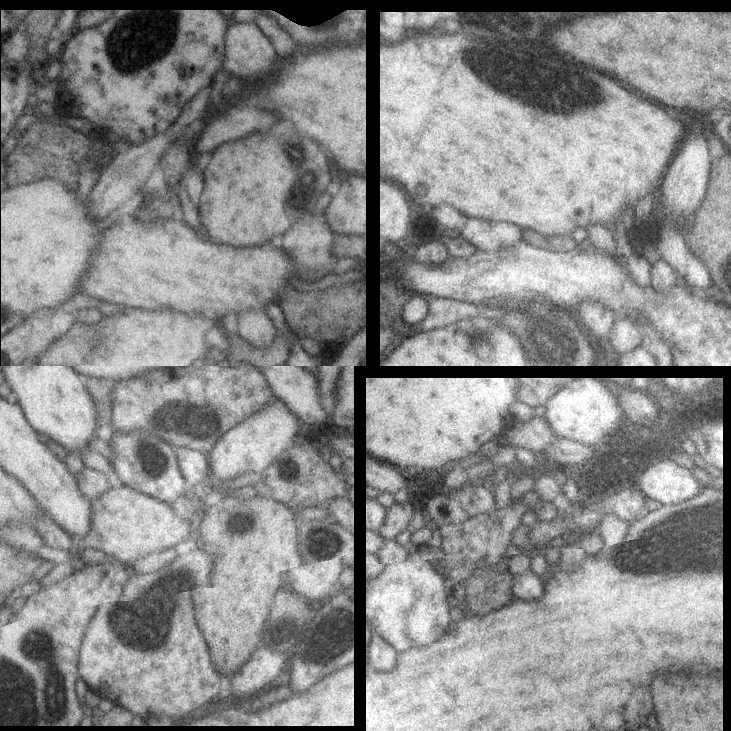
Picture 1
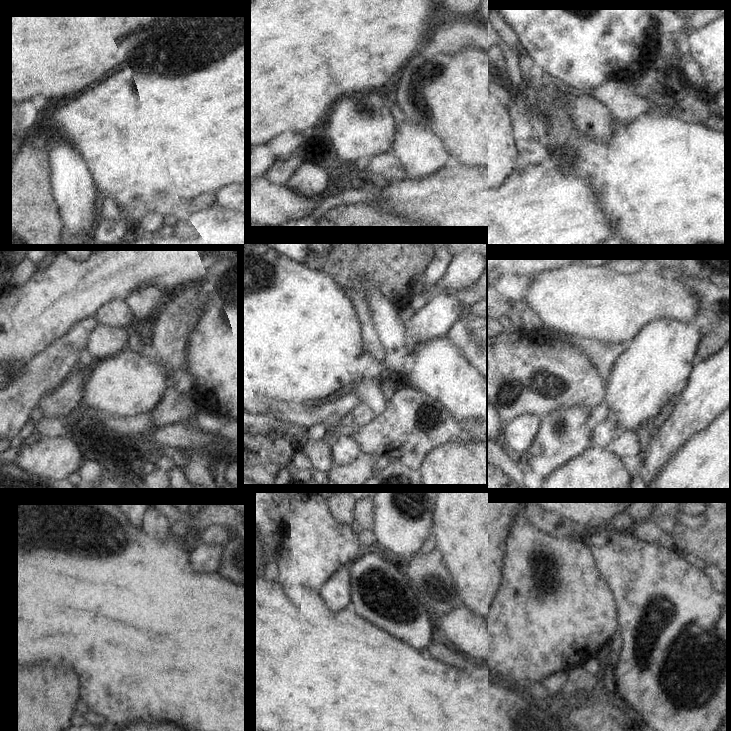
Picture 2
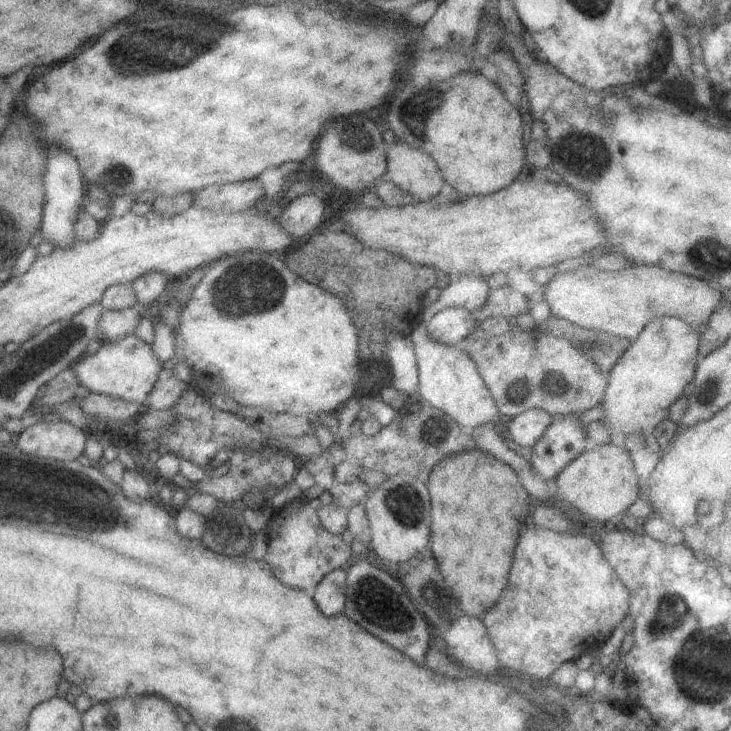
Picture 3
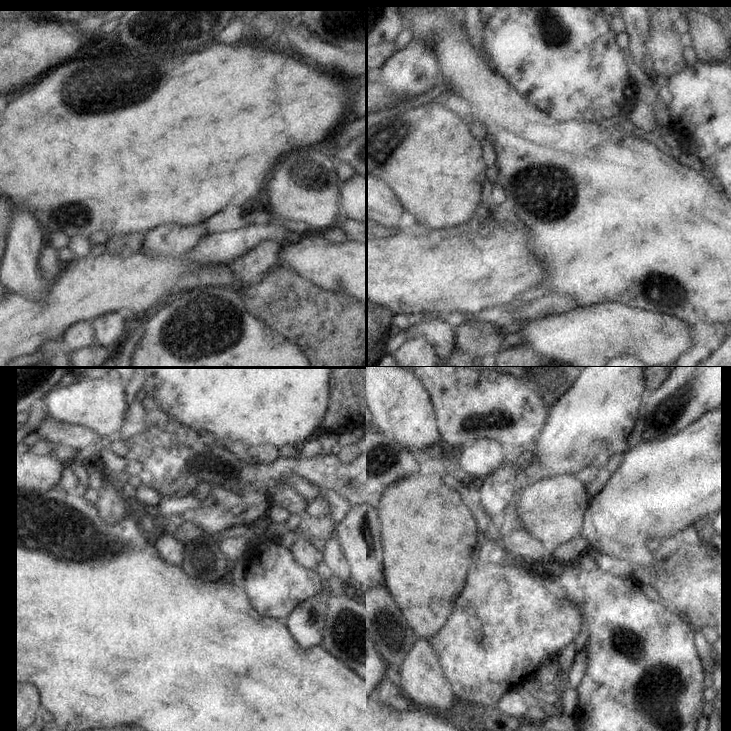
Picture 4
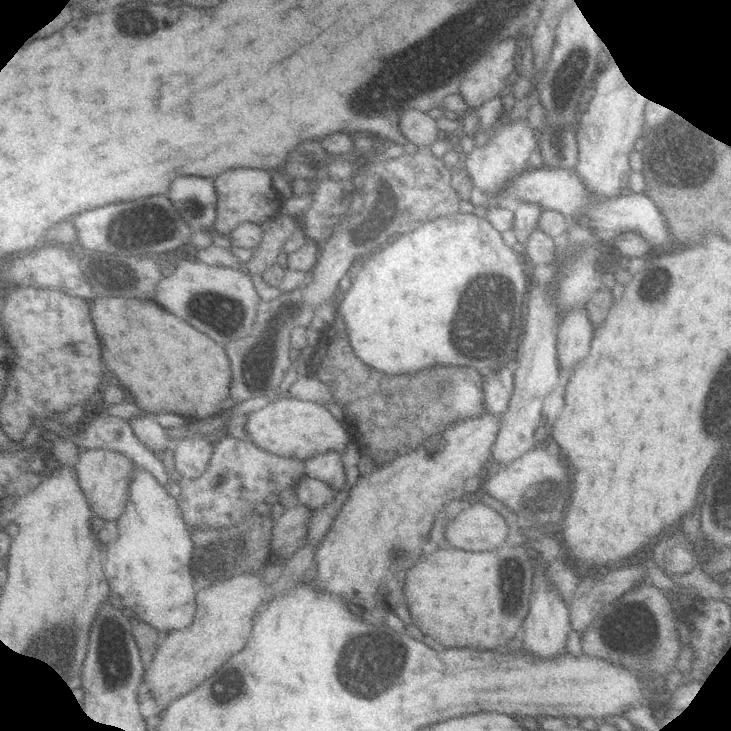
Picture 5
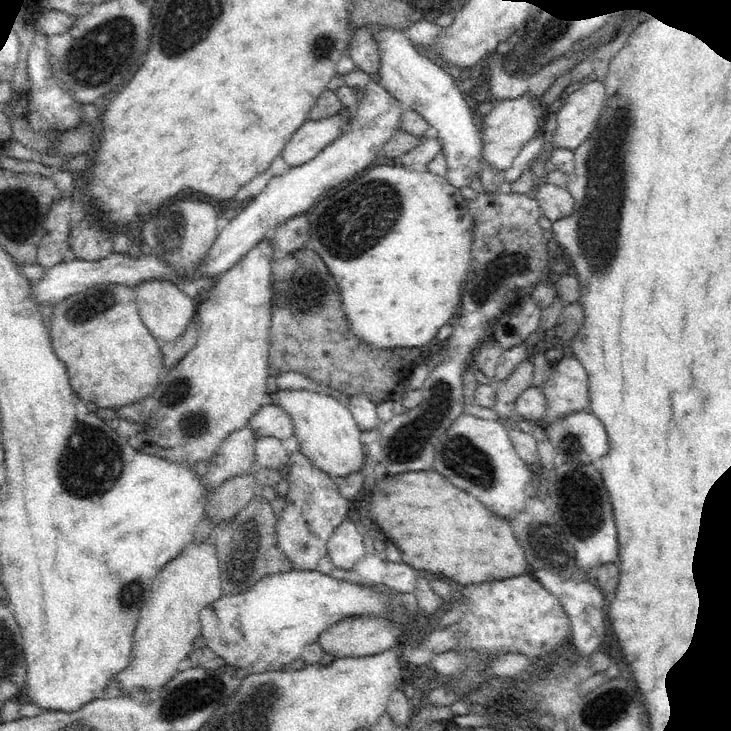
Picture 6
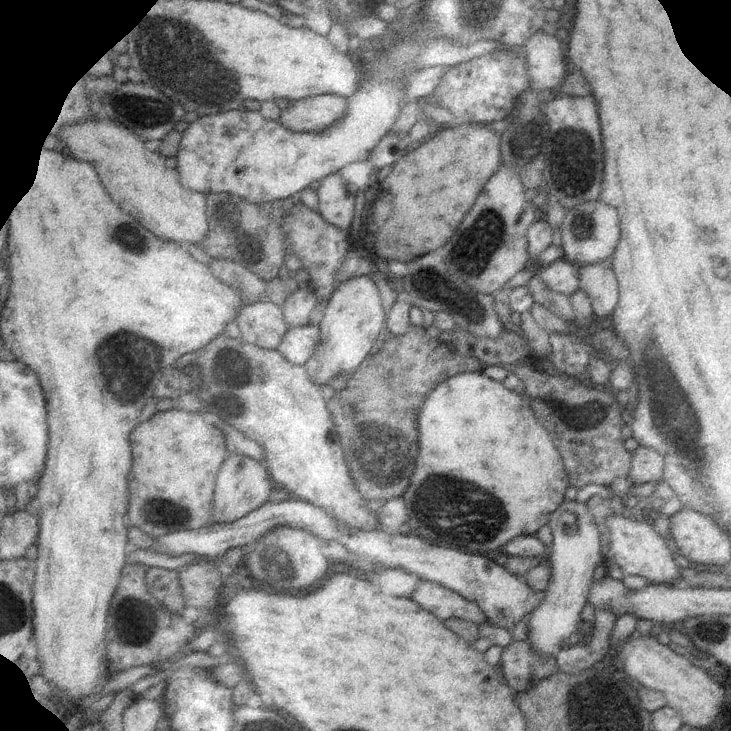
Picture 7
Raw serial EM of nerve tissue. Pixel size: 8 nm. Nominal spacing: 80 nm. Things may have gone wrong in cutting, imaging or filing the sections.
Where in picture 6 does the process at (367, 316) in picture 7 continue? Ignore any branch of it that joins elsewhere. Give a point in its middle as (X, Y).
(328, 434)

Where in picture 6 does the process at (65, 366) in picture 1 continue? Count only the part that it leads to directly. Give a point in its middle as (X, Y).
(269, 626)

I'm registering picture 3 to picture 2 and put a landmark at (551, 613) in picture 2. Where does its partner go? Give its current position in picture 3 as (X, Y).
(560, 609)

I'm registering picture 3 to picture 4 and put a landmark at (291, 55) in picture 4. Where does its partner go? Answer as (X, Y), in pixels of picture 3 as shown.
(330, 17)

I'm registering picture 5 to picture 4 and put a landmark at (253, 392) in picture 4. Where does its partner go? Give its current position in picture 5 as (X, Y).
(407, 300)

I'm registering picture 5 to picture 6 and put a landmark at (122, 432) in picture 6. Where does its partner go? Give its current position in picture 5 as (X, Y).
(385, 618)

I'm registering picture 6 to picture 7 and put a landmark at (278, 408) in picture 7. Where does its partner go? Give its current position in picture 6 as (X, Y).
(223, 372)

